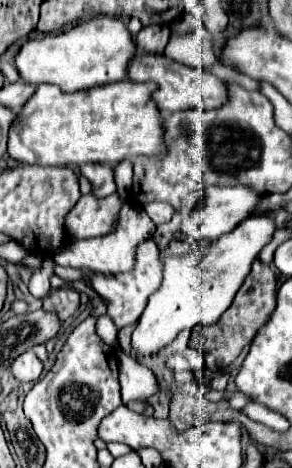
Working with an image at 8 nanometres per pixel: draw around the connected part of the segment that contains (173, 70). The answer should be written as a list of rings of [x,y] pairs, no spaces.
[[[143,53],[143,55],[133,57],[133,61],[129,61],[129,67],[127,67],[127,79],[135,81],[135,83],[153,81],[157,85],[157,89],[153,91],[153,101],[159,107],[161,117],[167,117],[173,111],[185,111],[185,109],[193,109],[193,107],[217,109],[225,101],[225,87],[219,77],[215,77],[203,69],[197,69],[197,67],[181,65],[165,55]]]

